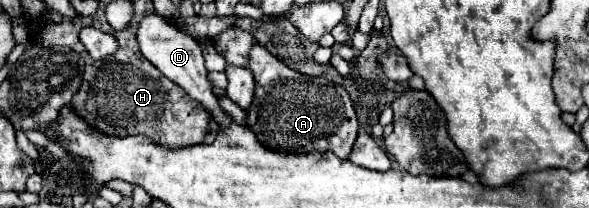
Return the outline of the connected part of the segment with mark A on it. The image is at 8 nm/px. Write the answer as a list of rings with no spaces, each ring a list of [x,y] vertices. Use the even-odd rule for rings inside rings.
[[[258,43],[250,51],[248,69],[256,81],[254,101],[248,109],[248,127],[264,147],[278,153],[306,153],[306,147],[308,151],[330,149],[336,157],[348,159],[358,135],[358,119],[342,85],[324,77],[306,77],[280,63]]]

